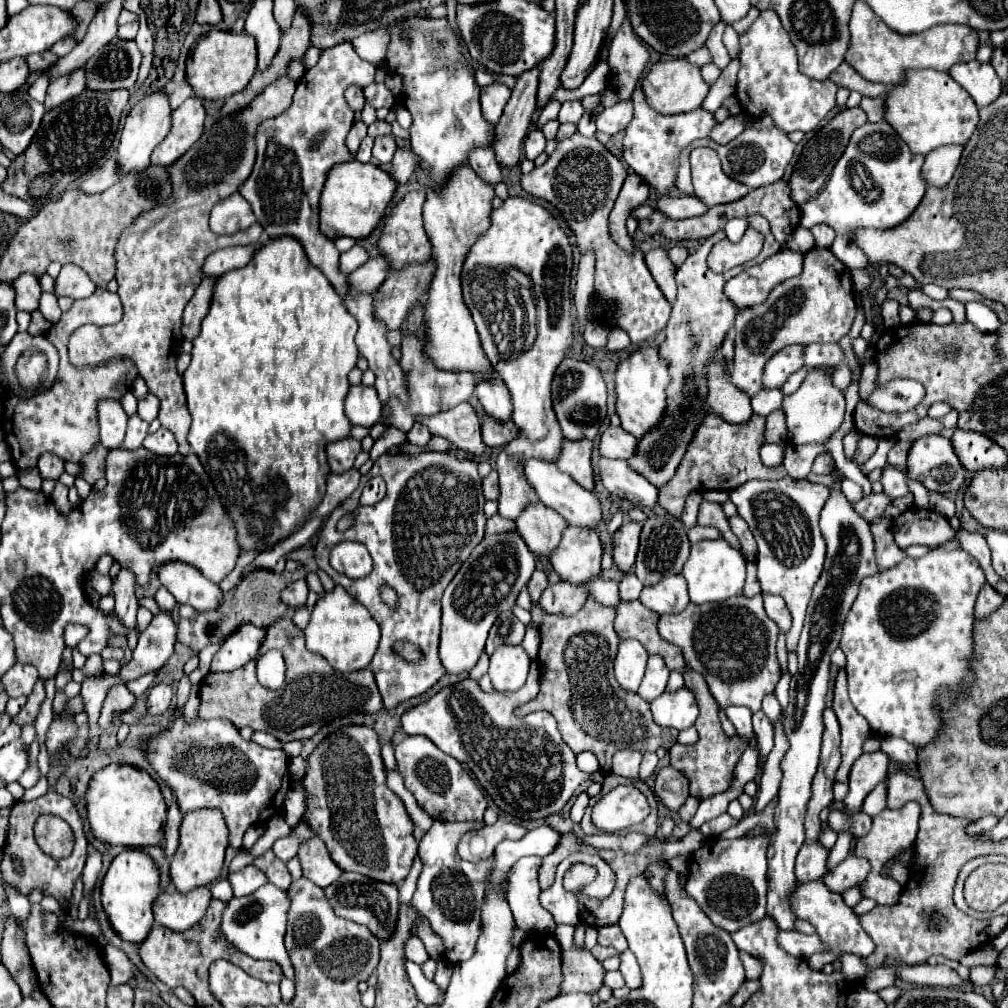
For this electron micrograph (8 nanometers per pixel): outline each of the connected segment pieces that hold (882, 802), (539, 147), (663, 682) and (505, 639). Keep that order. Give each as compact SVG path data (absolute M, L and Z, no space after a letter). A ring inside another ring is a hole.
M881 782L867 798L865 798L865 804L859 812L867 814L867 816L877 816L879 812L883 812L887 806L887 790L885 790L885 782Z
M533 128L525 138L525 156L529 160L535 160L545 150L545 144L547 144L547 140L545 140L543 132L539 128Z
M649 656L647 672L645 672L645 678L639 686L639 696L651 702L659 694L663 694L663 690L667 686L667 680L669 680L669 672L671 670L667 668L667 664L663 662L661 656Z
M511 610L503 612L497 616L497 620L489 632L485 652L491 656L493 650L503 644L521 644L523 634L525 634L525 626L519 622L519 618L515 618Z

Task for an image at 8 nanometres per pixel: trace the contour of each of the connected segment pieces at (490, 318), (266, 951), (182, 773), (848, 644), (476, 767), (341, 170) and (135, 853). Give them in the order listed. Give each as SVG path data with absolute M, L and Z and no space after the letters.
M511 196L491 212L491 226L473 242L473 248L469 248L463 262L463 272L461 272L463 300L475 320L481 348L487 354L487 360L491 362L493 370L503 378L505 386L511 392L513 400L511 418L519 428L519 436L511 440L497 456L497 472L501 486L499 514L503 518L515 520L523 512L523 506L539 502L535 490L527 484L527 478L523 476L523 460L539 458L545 462L557 462L561 454L563 434L551 406L551 380L573 338L571 294L569 294L571 266L573 262L571 262L569 238L557 226L557 220L543 206L527 198L511 198Z
M265 884L251 896L243 898L231 898L227 902L227 910L223 912L223 922L221 922L221 932L225 938L241 952L247 956L259 958L259 960L275 960L281 964L283 974L295 982L295 970L293 964L289 962L287 950L283 946L283 936L285 936L285 926L287 926L287 912L289 912L289 896L285 890L275 888L273 884Z
M179 716L179 720L169 722L165 734L149 740L147 758L175 792L183 814L201 808L217 808L223 812L233 848L241 848L243 834L251 824L267 822L281 812L285 794L291 788L287 754L281 748L271 750L243 740L239 730L227 720L197 720L185 724L183 716Z
M933 548L923 558L905 558L897 566L863 580L859 596L845 620L839 648L847 656L849 698L867 718L875 736L899 736L917 748L937 738L943 722L935 710L935 692L939 688L955 690L961 684L969 686L973 682L969 670L969 658L973 654L973 606L983 584L985 574L979 562L961 548L951 552Z
M535 660L531 662L527 682L515 692L505 692L505 694L495 692L495 690L483 692L475 680L467 678L467 680L457 682L453 686L441 688L427 702L421 702L421 704L405 710L405 714L401 716L403 732L407 736L415 736L415 734L427 736L445 754L449 754L455 760L459 760L461 764L465 764L477 776L479 784L487 790L487 794L493 798L493 802L503 812L507 812L515 818L521 818L521 820L545 818L549 814L559 812L583 782L591 780L591 782L603 784L605 772L597 770L593 774L585 774L577 768L575 754L571 752L571 748L567 748L567 744L561 738L561 732L557 728L557 722L549 712L533 712L533 714L527 714L523 718L517 718L513 714L515 706L521 706L529 698L535 698L537 692L539 692L539 666Z
M359 160L345 162L335 166L325 182L321 192L321 232L329 238L351 236L355 240L367 238L385 216L389 202L397 192L397 182L393 176L379 166L367 162L361 164Z
M125 850L121 852L109 866L103 886L101 886L101 902L111 920L113 930L125 940L133 944L141 944L151 928L153 928L153 902L161 894L161 878L159 868L153 858L143 850Z

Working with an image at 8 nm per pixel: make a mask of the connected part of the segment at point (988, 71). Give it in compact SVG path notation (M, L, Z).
M977 60L967 64L961 62L955 64L949 74L959 86L963 86L971 94L977 108L989 106L1001 94L1001 82L991 64L981 64Z

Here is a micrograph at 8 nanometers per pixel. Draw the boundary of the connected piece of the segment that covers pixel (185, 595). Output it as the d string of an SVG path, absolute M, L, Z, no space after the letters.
M161 564L157 572L161 584L175 596L179 604L189 604L197 612L205 612L221 604L223 592L219 590L219 586L203 578L197 568L191 568L191 564Z

